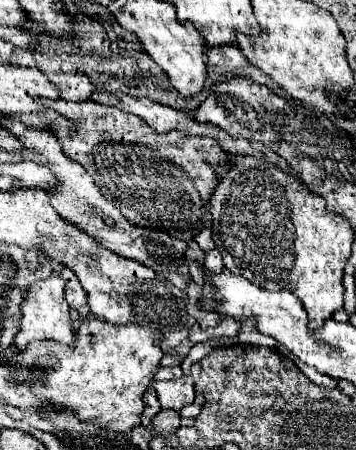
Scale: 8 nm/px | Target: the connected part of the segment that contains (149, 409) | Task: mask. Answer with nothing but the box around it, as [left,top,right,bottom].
[142,383,160,427]

